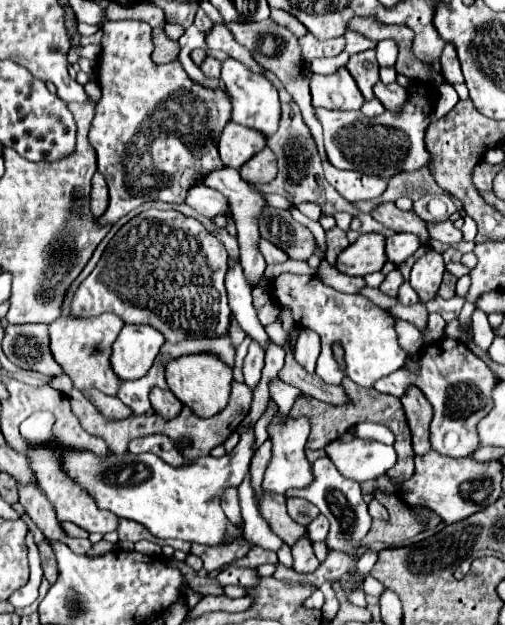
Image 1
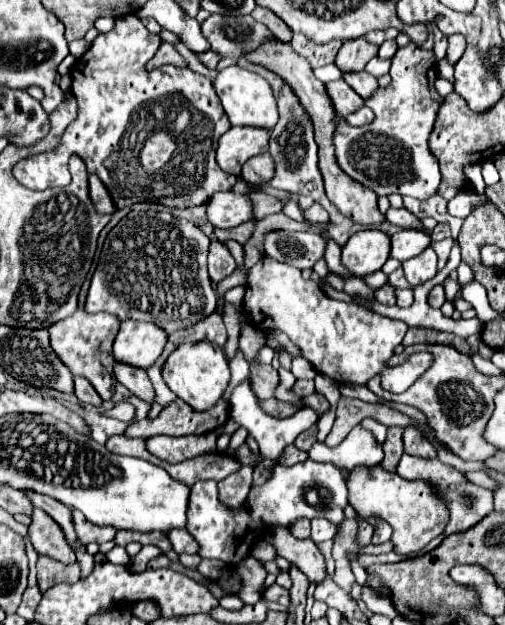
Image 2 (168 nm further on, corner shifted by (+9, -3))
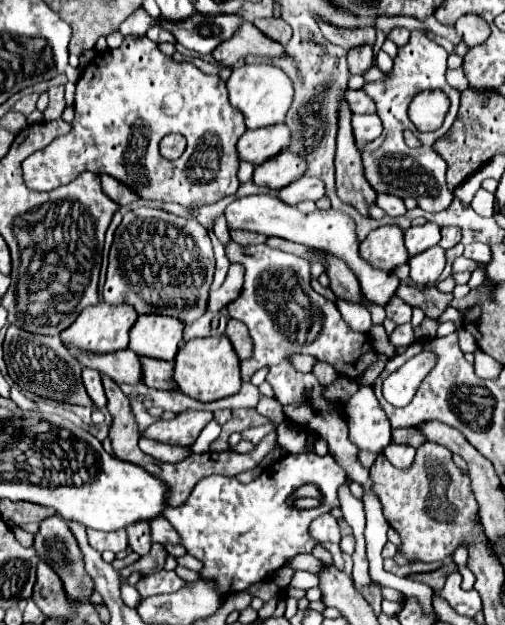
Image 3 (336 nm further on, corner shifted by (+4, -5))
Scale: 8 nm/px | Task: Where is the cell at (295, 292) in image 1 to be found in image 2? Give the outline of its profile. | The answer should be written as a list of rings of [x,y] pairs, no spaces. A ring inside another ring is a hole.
[[[262,255],[248,273],[244,309],[256,327],[276,327],[278,331],[284,331],[320,373],[338,383],[366,385],[374,375],[382,375],[384,379],[390,371],[386,361],[394,355],[394,347],[402,343],[408,331],[404,321],[382,317],[354,303],[330,299],[314,281],[304,281],[300,269],[272,261],[272,257],[266,255]]]

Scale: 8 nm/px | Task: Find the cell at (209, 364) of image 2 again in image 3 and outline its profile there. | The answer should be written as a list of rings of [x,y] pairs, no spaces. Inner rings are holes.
[[[225,335],[219,337],[203,337],[191,339],[185,343],[177,357],[175,357],[175,383],[181,393],[197,399],[197,401],[217,401],[229,395],[235,395],[241,387],[241,373],[239,373],[239,357],[233,351],[233,345]]]

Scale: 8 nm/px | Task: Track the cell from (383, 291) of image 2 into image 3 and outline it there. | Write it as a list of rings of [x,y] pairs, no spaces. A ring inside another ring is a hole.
[[[393,297],[393,299],[385,305],[385,311],[387,311],[387,317],[393,319],[397,325],[411,321],[411,305],[407,305],[407,303],[405,303],[403,299],[399,299],[399,297]]]

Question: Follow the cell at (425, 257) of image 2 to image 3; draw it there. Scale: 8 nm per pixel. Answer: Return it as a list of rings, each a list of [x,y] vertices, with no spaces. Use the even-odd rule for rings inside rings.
[[[435,245],[427,251],[423,251],[421,255],[415,255],[409,259],[409,267],[411,267],[411,281],[419,287],[427,287],[427,285],[433,285],[443,267],[445,267],[445,251]]]

